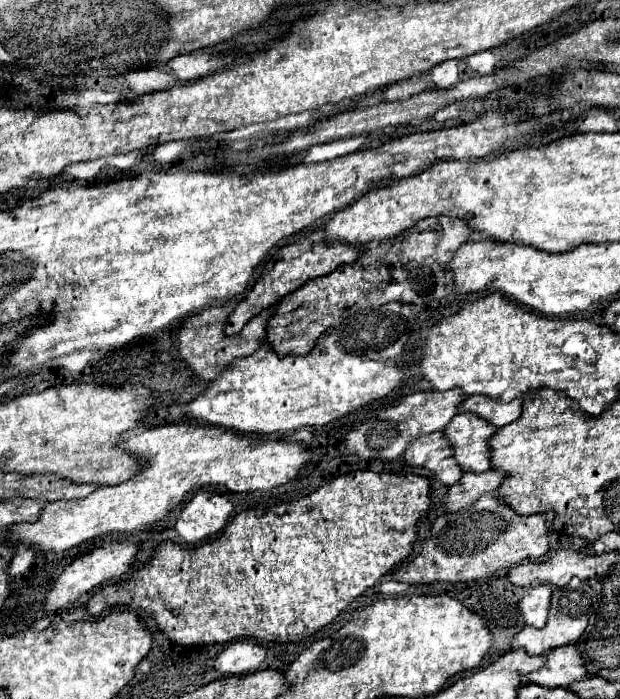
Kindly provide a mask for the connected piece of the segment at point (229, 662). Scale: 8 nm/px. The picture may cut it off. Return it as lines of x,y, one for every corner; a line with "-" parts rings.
235,641
213,659
213,669
221,675
245,675
257,671
265,657
267,651
259,643

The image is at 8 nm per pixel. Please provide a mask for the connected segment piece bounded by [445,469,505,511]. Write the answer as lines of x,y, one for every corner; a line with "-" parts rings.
493,469
483,473
463,473
463,477
455,485
451,485
445,495
447,511
459,511
471,507
483,493
495,491
501,485
503,477
505,477
503,473

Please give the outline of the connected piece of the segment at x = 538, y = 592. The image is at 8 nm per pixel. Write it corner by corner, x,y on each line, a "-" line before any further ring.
533,585
519,601
519,611
527,625
543,627
547,621
547,609
551,601
551,587
549,585

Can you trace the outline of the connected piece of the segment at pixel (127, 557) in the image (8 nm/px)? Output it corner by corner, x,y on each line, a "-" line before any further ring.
111,543
111,545
105,545
101,549
95,549
93,553
89,555
83,555
79,559
75,559
61,575
59,579
55,579
53,587
51,587
51,597
47,597
43,601
43,609
45,611
57,611
57,609
63,609
67,607
69,603
77,601
79,597
87,595
93,587
101,585
101,583
107,583
119,575
123,575
125,571
129,571
131,563
133,563
133,557
137,553
137,543

